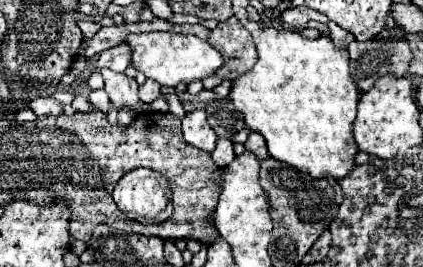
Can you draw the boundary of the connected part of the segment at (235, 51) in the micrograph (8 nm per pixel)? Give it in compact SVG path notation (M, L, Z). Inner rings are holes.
M235 17L219 23L219 27L211 31L209 43L225 57L225 67L221 67L219 77L227 81L245 75L259 59L253 37Z

